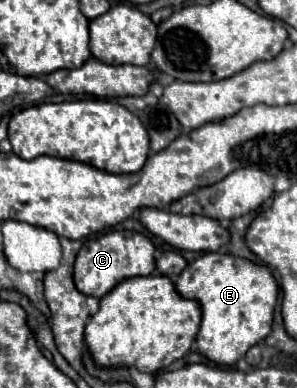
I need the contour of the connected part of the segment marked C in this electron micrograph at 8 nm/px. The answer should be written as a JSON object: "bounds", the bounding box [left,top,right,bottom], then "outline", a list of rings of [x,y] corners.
{"bounds":[74,230,154,298],"outline":[[[112,230],[100,238],[84,242],[74,262],[74,284],[82,294],[102,298],[118,282],[132,276],[150,276],[154,270],[154,244],[148,236],[132,230]]]}

